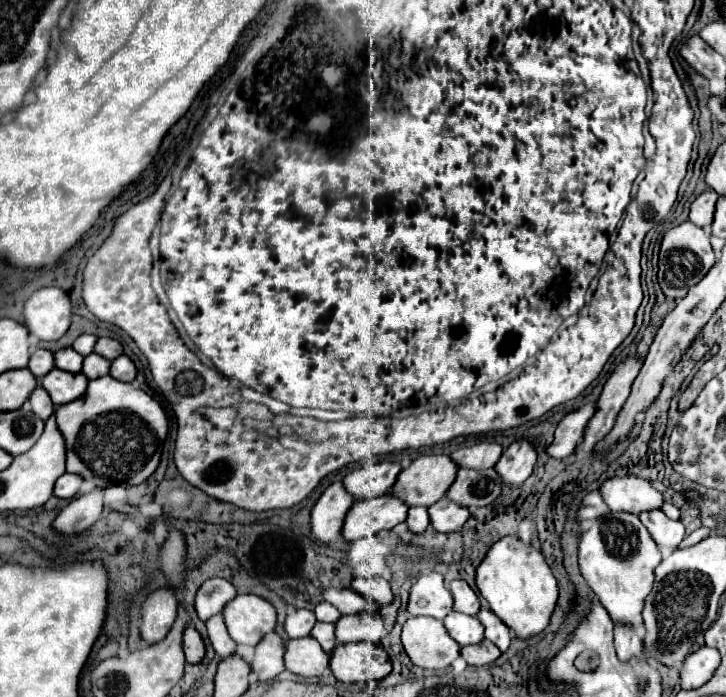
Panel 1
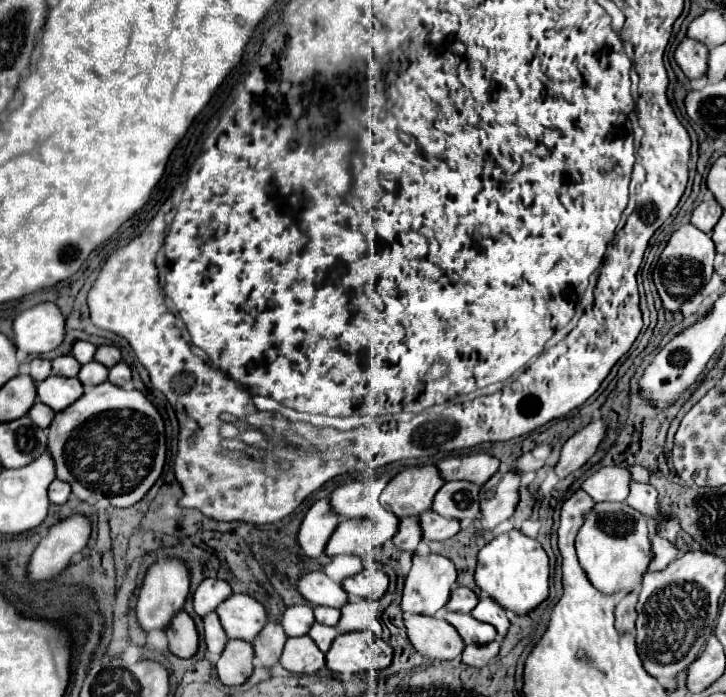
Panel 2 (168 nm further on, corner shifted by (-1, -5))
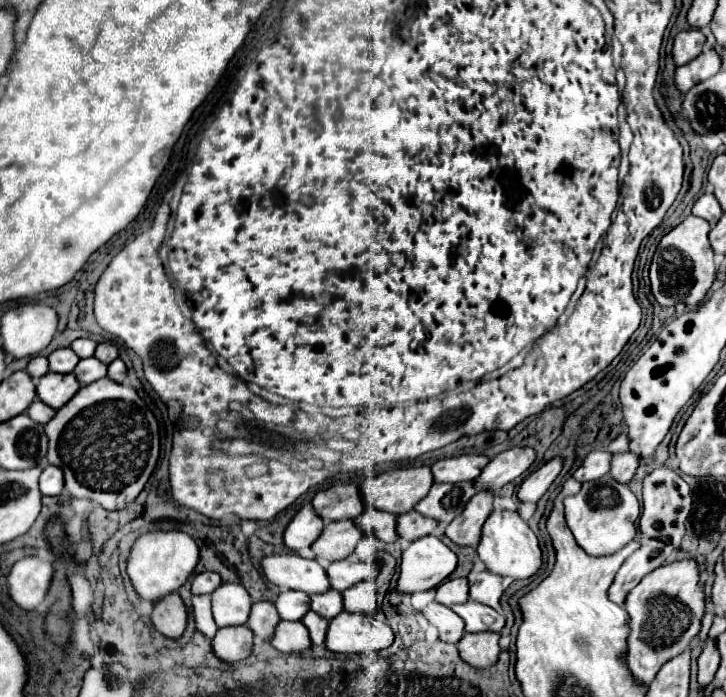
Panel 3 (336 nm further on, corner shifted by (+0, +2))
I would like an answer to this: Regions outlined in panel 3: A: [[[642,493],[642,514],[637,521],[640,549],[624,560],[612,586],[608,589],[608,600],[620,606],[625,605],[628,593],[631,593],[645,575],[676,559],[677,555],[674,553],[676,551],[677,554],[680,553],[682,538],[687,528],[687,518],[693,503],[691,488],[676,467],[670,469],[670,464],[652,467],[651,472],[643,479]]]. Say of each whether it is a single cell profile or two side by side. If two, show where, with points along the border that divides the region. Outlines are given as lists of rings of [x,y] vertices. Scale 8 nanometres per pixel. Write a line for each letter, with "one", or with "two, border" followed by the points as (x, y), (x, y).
A: one

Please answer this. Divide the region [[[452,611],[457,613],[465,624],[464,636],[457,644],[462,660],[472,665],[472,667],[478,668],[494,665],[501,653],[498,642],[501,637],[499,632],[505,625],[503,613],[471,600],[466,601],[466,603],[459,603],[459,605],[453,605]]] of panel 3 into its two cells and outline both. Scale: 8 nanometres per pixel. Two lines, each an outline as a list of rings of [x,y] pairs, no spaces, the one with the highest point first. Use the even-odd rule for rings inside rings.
[[[466,601],[452,606],[453,613],[457,613],[465,624],[465,632],[481,633],[485,631],[500,632],[504,627],[505,618],[502,612],[488,608],[476,601]]]
[[[493,631],[464,632],[464,636],[457,644],[460,657],[472,667],[485,668],[494,665],[501,653],[498,645],[500,637],[499,632]]]

